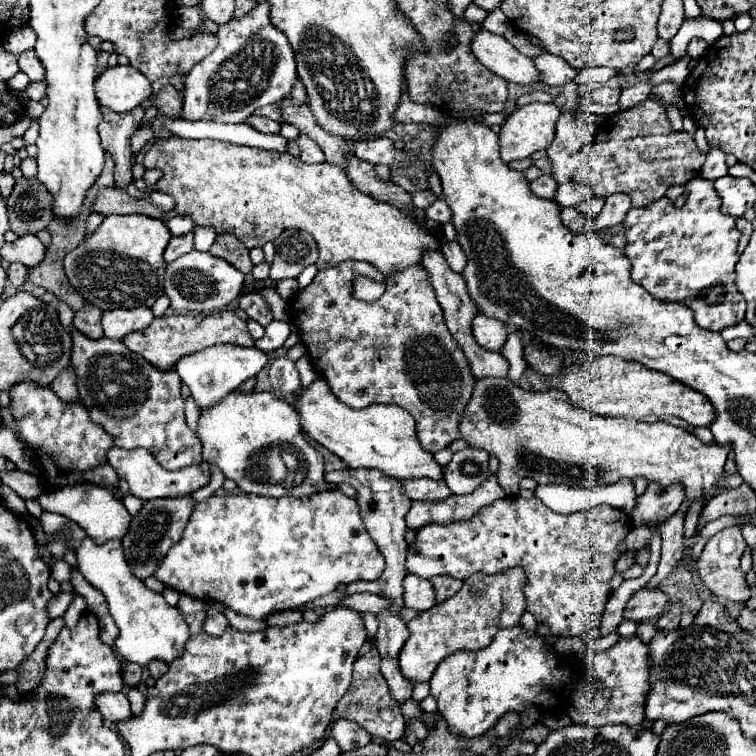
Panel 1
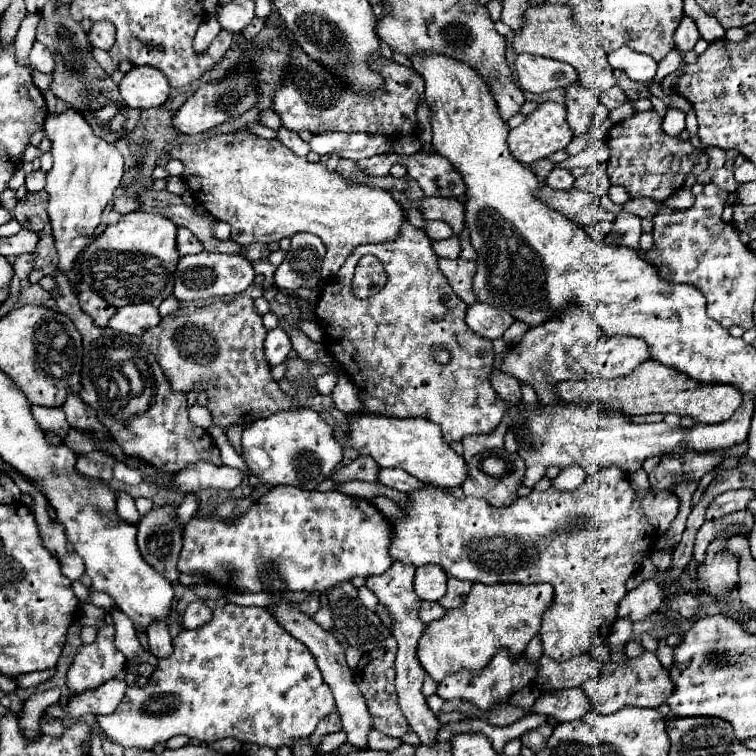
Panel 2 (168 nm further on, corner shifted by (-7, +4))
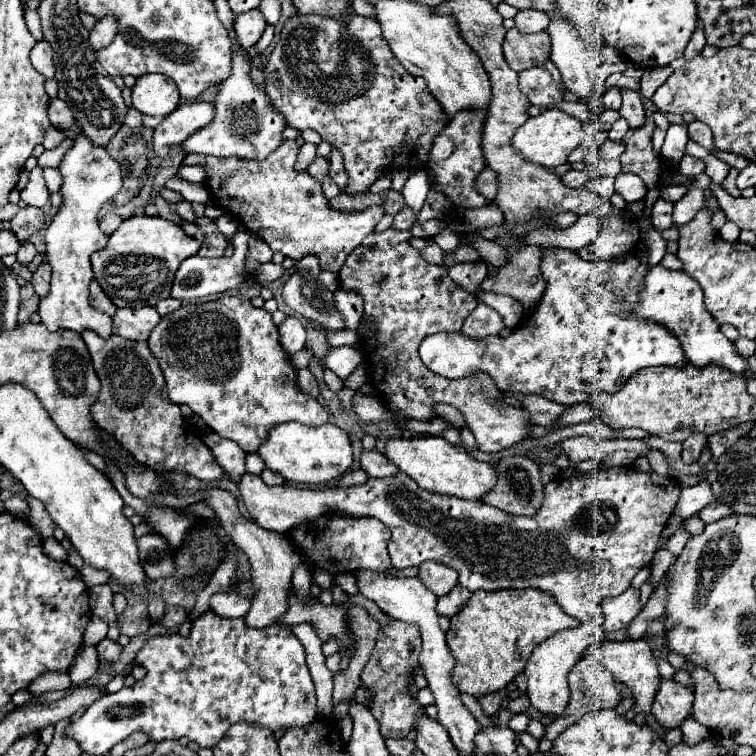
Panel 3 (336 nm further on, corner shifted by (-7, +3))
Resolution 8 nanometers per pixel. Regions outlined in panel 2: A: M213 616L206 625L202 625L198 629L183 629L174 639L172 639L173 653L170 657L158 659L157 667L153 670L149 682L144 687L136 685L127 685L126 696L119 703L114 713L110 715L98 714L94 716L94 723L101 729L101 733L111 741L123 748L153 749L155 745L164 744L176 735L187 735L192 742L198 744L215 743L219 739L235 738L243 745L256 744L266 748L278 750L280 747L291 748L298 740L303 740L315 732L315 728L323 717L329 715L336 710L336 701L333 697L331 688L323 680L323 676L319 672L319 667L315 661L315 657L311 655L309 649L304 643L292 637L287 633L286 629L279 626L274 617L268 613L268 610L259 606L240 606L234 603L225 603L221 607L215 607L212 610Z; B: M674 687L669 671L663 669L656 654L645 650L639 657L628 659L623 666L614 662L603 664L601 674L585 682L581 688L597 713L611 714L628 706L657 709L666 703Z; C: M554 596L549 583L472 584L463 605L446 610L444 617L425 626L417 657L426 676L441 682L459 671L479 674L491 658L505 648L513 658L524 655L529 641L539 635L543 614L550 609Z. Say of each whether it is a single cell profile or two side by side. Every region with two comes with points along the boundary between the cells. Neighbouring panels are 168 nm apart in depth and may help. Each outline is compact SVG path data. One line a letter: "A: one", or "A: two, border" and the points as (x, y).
A: one
B: one
C: one

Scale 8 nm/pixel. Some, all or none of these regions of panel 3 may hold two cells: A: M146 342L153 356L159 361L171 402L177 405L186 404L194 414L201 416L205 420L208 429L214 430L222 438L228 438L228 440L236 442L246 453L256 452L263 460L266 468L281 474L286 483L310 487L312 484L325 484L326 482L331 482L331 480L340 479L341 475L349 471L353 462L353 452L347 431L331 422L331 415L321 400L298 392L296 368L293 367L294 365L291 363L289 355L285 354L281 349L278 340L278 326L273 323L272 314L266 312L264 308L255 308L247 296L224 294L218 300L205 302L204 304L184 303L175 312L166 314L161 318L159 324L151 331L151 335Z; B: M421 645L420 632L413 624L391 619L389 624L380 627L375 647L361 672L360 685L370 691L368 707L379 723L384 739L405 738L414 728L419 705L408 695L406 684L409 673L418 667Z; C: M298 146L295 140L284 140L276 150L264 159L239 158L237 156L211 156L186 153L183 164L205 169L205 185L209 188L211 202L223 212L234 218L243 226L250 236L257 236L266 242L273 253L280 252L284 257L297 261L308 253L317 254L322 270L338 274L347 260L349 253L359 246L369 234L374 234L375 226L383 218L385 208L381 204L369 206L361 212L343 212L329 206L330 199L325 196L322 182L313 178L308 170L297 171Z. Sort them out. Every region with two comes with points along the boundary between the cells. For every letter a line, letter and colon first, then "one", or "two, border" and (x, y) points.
A: two, border (330, 421), (318, 425), (307, 425), (292, 420), (276, 423), (266, 432), (256, 451)
B: one
C: one

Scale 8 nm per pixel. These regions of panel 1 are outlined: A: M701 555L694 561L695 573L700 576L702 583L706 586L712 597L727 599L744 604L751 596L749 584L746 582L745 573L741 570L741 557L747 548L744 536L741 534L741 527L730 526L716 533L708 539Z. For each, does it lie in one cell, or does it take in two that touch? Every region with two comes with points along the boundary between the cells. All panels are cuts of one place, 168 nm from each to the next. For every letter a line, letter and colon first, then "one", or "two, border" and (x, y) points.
A: one

